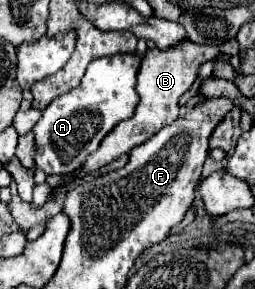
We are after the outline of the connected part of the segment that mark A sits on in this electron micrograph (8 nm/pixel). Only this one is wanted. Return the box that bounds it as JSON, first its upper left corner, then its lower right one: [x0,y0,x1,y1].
[32,53,142,175]

